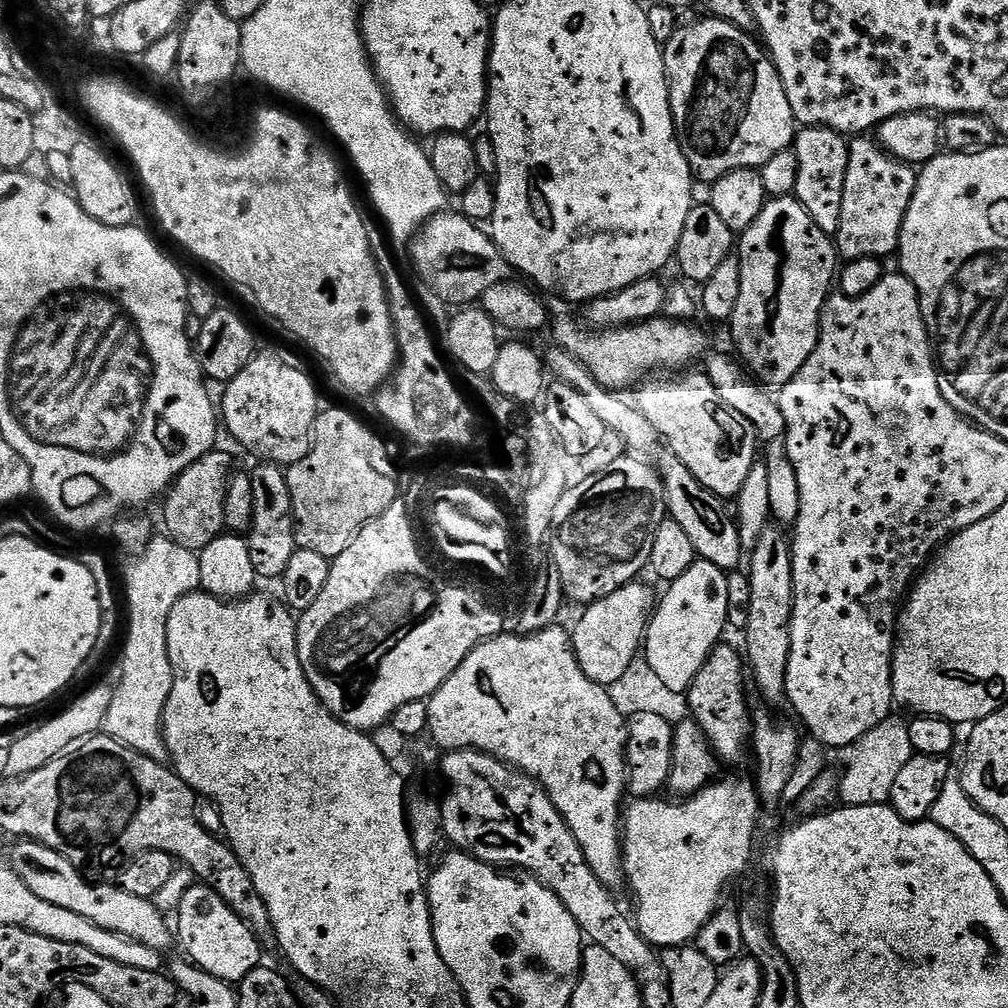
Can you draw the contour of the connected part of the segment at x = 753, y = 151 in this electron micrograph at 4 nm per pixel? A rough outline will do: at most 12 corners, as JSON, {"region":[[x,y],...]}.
{"region":[[715,18],[663,45],[676,137],[714,182],[789,151],[767,51]]}

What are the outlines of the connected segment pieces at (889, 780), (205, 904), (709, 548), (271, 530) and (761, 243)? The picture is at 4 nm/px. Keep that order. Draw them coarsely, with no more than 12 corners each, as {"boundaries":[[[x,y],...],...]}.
{"boundaries":[[[888,716],[839,749],[845,805],[887,804],[910,762],[908,725]],[[214,890],[174,913],[183,955],[239,985],[261,963],[250,926]],[[670,450],[658,463],[668,516],[699,559],[741,567],[740,529]],[[250,472],[246,539],[257,577],[279,581],[298,547],[288,474]],[[792,196],[739,237],[739,359],[779,390],[820,337],[838,253]]]}

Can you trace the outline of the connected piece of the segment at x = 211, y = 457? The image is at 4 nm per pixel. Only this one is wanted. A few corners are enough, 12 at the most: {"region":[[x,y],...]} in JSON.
{"region":[[206,453],[168,489],[167,535],[201,553],[225,531],[232,460]]}

